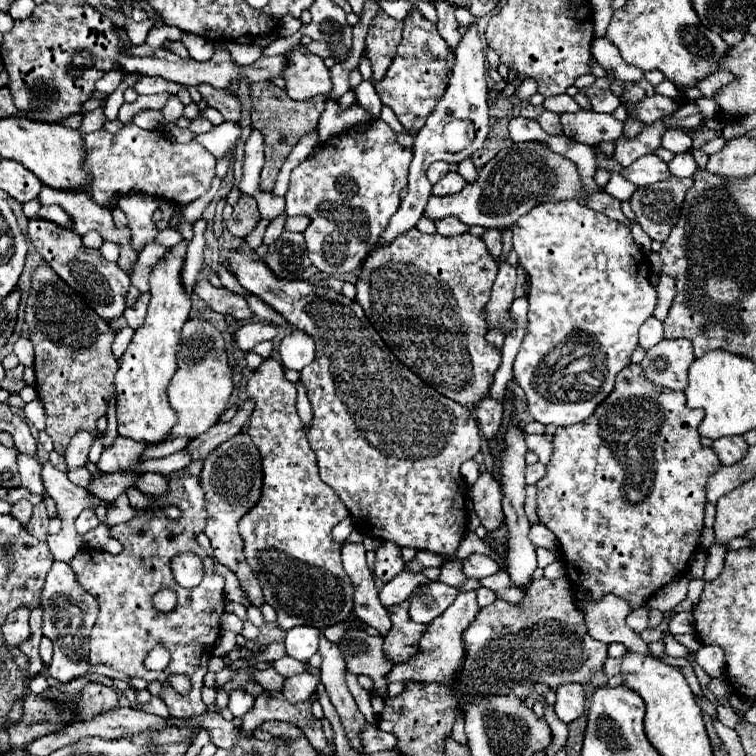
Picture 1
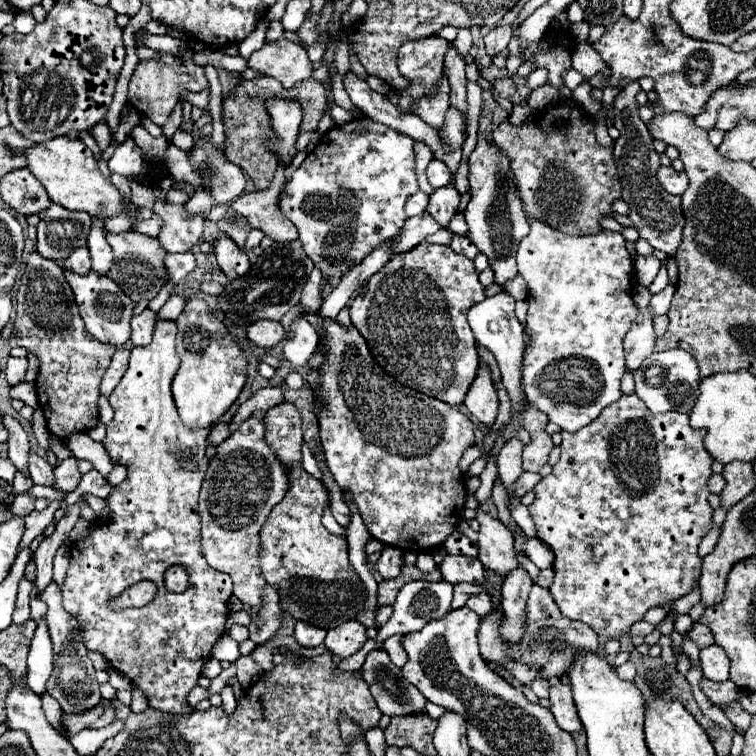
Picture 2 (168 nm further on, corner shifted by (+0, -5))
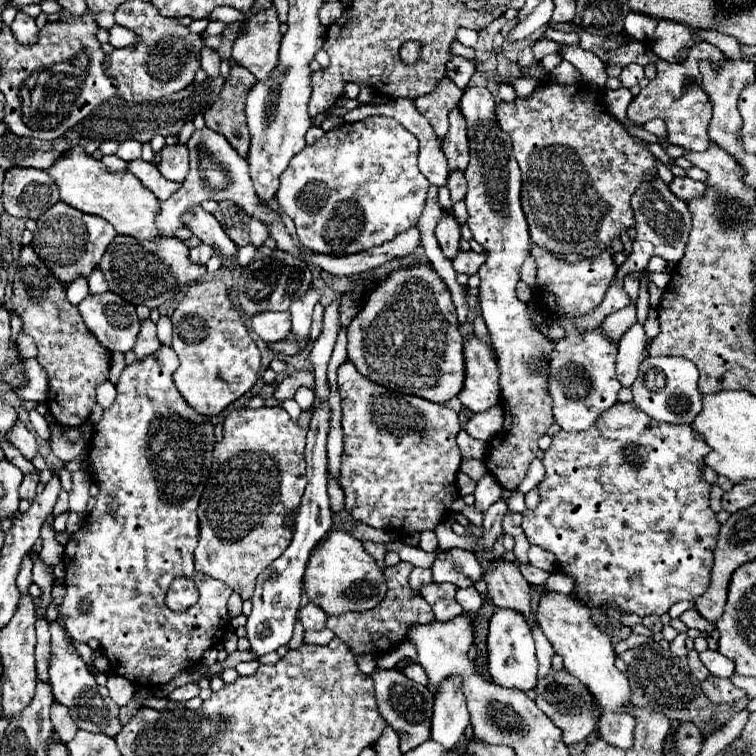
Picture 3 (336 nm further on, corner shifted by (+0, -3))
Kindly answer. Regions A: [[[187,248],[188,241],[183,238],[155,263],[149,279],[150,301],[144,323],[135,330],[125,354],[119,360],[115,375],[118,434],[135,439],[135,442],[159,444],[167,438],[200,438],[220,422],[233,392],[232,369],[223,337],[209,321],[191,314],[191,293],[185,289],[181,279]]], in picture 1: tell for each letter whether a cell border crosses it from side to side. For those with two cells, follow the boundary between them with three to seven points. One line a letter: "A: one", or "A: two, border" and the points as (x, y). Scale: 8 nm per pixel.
A: two, border (191, 315), (180, 330), (176, 368), (166, 388), (168, 403), (176, 415), (169, 437)

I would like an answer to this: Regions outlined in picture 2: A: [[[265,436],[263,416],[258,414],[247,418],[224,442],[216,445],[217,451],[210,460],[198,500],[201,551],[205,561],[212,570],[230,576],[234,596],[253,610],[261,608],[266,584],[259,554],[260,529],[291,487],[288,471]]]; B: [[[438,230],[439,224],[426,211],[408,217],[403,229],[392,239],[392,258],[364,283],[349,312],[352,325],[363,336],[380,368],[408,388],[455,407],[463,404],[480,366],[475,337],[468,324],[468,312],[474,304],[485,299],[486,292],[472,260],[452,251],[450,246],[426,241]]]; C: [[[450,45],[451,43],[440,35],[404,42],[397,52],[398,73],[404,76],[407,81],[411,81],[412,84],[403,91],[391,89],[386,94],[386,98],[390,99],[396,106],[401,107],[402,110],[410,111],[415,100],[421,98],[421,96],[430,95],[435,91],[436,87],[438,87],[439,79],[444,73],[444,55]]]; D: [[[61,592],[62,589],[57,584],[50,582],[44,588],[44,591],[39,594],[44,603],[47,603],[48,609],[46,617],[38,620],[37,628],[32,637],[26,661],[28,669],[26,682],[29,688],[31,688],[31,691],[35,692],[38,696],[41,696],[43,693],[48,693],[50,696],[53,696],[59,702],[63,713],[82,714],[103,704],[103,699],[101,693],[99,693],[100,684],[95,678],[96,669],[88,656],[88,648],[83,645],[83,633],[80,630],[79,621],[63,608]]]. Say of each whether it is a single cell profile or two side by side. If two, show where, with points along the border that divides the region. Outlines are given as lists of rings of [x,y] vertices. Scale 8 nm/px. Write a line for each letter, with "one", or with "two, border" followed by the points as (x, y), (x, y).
A: one
B: two, border (425, 241), (415, 245), (408, 251), (392, 255)
C: one
D: two, border (46, 617), (45, 621), (53, 654), (52, 671), (45, 684), (46, 692)

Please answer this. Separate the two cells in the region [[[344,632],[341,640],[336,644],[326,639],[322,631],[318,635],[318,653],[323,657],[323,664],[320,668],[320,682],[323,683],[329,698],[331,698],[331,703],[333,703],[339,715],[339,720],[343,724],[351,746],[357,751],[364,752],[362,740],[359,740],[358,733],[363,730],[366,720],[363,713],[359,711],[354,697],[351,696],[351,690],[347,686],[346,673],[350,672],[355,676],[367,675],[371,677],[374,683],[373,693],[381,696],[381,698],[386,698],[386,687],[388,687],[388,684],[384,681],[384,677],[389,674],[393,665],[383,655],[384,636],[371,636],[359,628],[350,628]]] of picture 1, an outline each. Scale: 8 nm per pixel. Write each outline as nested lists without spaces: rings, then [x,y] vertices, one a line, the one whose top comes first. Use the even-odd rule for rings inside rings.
[[[350,628],[336,643],[343,655],[347,671],[351,674],[367,675],[373,679],[374,694],[386,698],[388,684],[384,677],[393,668],[383,655],[384,636],[371,636],[363,629]]]
[[[321,631],[319,636],[318,653],[323,657],[321,665],[320,682],[331,698],[341,724],[346,731],[351,746],[357,751],[364,752],[362,740],[359,740],[358,733],[363,730],[365,717],[359,711],[351,690],[347,686],[346,673],[348,673],[343,655],[339,652],[338,645],[325,638]]]

